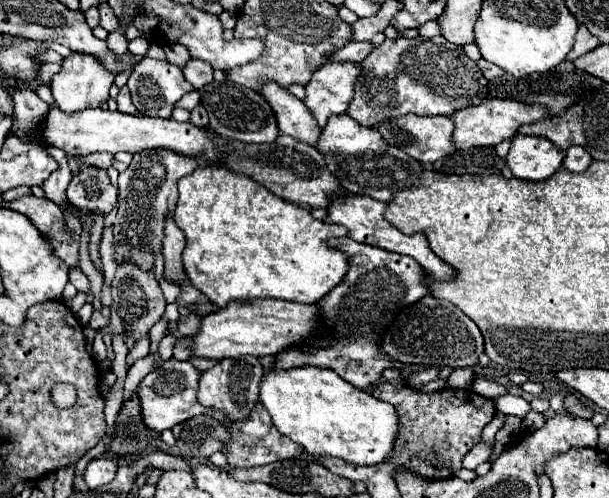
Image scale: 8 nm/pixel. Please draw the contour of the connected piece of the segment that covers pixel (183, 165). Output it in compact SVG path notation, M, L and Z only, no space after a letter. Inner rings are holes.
M142 151L136 153L132 163L118 177L118 215L114 221L114 259L116 265L124 265L126 259L136 263L142 271L154 271L154 241L156 253L162 253L164 223L170 211L174 211L178 189L176 181L190 175L198 167L198 159L182 157L172 151Z

